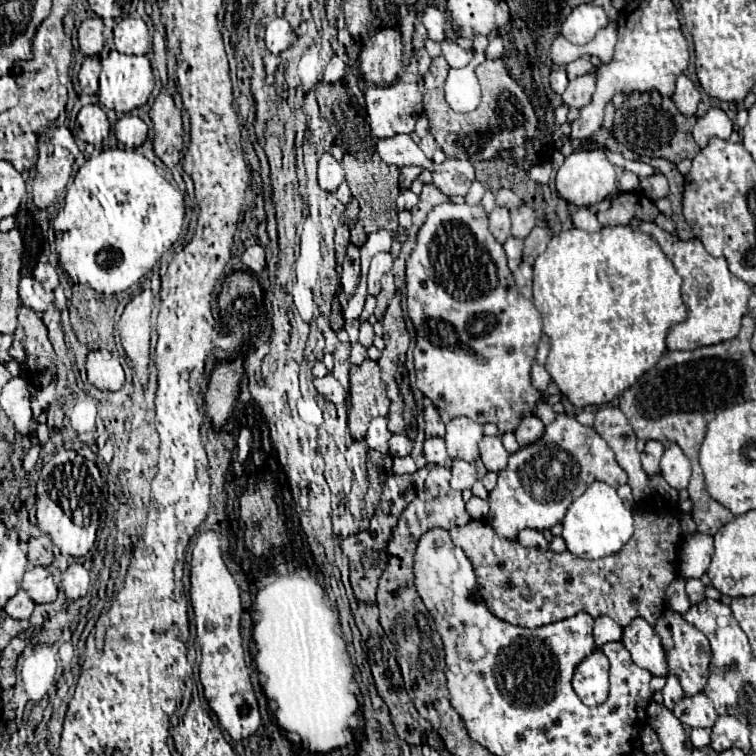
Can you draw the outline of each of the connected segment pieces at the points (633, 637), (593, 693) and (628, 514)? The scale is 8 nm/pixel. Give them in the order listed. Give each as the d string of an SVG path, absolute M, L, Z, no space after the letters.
M636 617L634 621L630 621L630 625L622 629L622 645L632 655L632 661L648 669L652 675L668 673L660 637L654 633L654 629L648 625L646 619Z
M594 649L576 669L572 687L578 693L580 701L590 707L602 705L606 701L610 689L608 689L608 661L602 649Z
M594 481L586 489L586 493L568 507L562 527L564 527L562 539L568 547L568 551L580 559L600 559L600 557L620 551L620 547L628 543L628 539L632 537L632 531L634 531L632 511L624 507L616 489L602 481Z

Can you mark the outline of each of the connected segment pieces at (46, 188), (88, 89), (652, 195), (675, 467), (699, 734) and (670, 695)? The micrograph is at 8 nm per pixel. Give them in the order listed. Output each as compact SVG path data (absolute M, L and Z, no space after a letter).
M64 125L50 128L39 137L36 177L32 185L36 207L46 209L56 203L58 193L64 191L70 179L74 153L78 153L76 141Z
M86 57L82 69L78 73L80 87L86 95L96 95L98 91L98 75L100 75L100 61L98 57Z
M658 173L652 175L652 177L641 179L639 188L642 193L646 193L646 197L652 199L652 201L656 201L656 199L660 199L660 197L666 197L666 193L668 193L668 183L666 183L666 179L664 179L662 175L658 175Z
M672 445L670 449L664 451L664 457L660 461L660 471L664 481L682 491L688 487L690 481L690 461L686 459L686 455L682 453L682 449L678 445Z
M692 729L690 741L696 749L704 749L706 745L710 745L710 729Z
M668 675L666 685L664 685L664 689L662 689L662 695L664 695L664 707L668 707L668 709L672 709L672 707L684 697L682 685L678 685L678 677Z

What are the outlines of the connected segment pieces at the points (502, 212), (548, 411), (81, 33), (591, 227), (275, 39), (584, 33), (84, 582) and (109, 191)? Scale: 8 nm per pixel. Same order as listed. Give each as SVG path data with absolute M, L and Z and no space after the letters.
M496 207L492 213L490 213L490 233L500 241L504 243L508 237L510 237L510 213L506 207Z
M540 402L536 406L534 410L534 414L538 416L545 425L548 425L548 423L551 423L556 418L556 415L558 415L553 411L550 405L543 402Z
M100 17L82 21L78 29L78 43L84 55L96 55L104 47L104 23Z
M580 207L580 209L576 209L576 211L572 213L572 223L574 223L574 227L584 229L584 231L598 231L598 229L602 227L602 225L598 223L596 215L594 215L590 209L586 209L586 207Z
M276 17L266 25L264 41L272 53L282 53L284 49L288 49L290 39L292 39L292 27L284 17Z
M592 3L578 5L572 9L572 13L562 23L560 35L568 39L574 45L586 45L594 39L596 31L608 23L608 17L602 7L596 7Z
M72 563L62 573L62 587L64 587L64 593L68 599L80 599L88 593L90 573L80 563Z
M108 149L92 155L76 173L68 187L64 207L58 211L52 227L56 233L56 253L60 267L76 277L82 285L92 287L98 293L120 293L140 281L162 257L164 251L180 237L184 223L184 195L170 185L158 171L156 165L142 153Z

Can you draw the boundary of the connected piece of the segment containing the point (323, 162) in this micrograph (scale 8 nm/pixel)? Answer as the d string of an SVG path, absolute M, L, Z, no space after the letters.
M324 153L318 161L318 185L324 191L334 193L342 181L344 181L342 165L330 153Z

